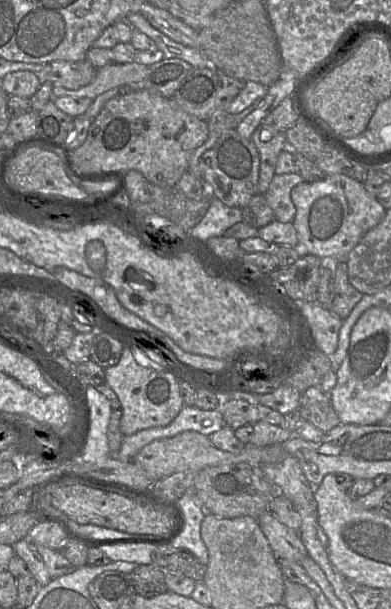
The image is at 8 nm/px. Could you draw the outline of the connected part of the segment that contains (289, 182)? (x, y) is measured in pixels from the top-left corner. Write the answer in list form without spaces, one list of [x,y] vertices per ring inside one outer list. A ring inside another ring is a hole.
[[[298,173],[274,175],[264,195],[267,204],[274,212],[275,220],[282,223],[294,221],[296,207],[291,199],[291,190],[303,181]]]

